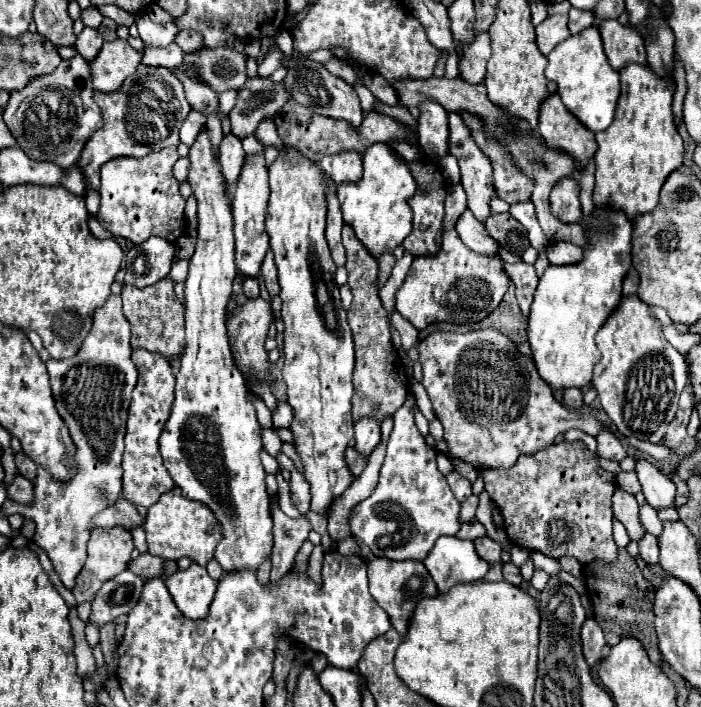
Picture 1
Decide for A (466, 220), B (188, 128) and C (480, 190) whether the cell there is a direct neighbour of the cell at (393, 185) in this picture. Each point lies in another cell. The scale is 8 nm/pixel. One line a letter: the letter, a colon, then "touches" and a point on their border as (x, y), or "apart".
A: apart
B: apart
C: apart

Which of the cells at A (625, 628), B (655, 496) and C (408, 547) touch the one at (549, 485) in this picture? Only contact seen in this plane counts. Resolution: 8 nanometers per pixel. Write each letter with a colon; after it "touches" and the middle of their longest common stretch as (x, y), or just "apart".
A: touches (603, 560)
B: apart
C: apart

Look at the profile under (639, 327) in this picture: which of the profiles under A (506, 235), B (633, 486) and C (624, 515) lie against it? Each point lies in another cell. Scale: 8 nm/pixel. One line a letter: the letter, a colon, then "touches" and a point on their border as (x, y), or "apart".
A: apart
B: apart
C: apart

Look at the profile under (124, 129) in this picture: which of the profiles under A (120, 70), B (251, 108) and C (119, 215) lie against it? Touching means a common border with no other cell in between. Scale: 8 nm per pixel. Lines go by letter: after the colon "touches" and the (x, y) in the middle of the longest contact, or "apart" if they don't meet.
A: touches (121, 84)
B: apart
C: touches (125, 156)

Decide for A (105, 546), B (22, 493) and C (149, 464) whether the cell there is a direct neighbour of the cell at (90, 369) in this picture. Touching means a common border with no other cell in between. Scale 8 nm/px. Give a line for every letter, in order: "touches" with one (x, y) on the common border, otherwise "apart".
A: touches (85, 560)
B: touches (22, 503)
C: touches (127, 418)

